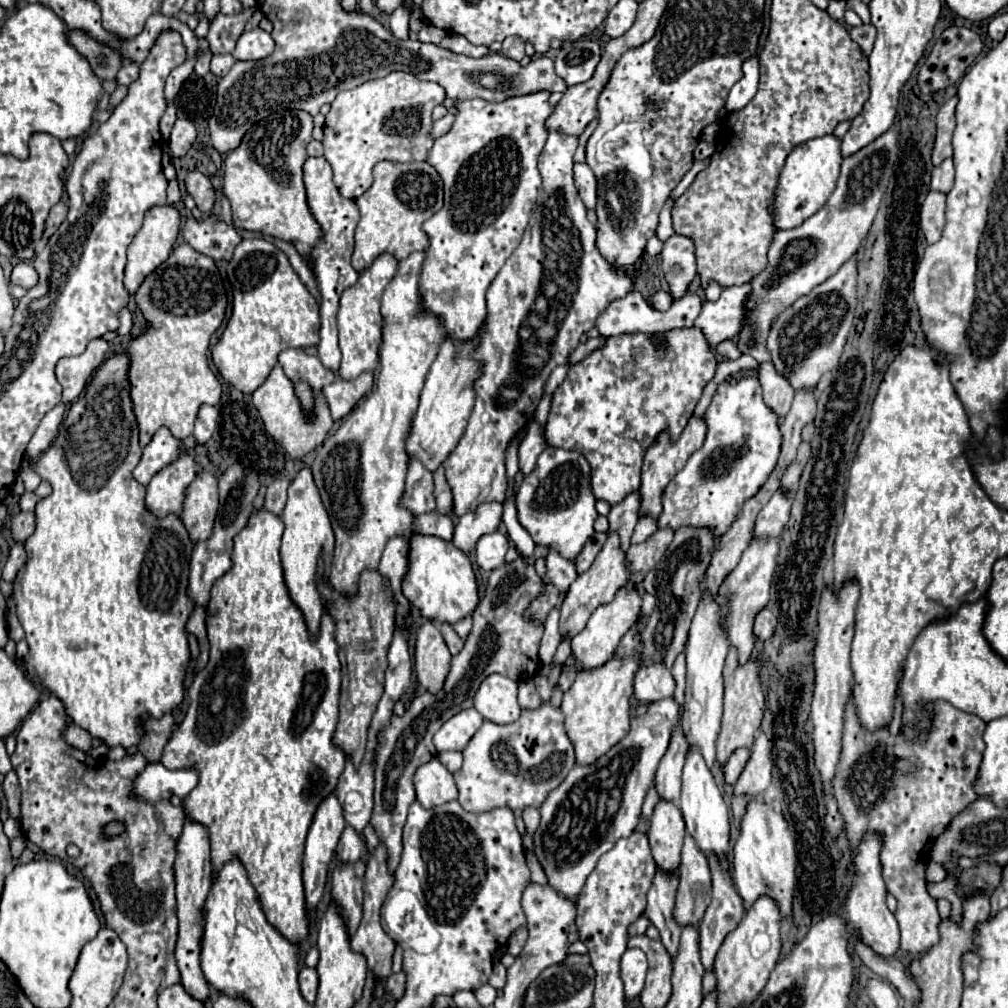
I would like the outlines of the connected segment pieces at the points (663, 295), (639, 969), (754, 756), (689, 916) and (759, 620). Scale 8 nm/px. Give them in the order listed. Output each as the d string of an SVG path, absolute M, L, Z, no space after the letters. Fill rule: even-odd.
M657 291L653 297L651 297L651 305L657 309L657 311L667 311L673 303L673 297L667 293L667 291Z
M627 949L619 961L621 969L621 981L625 987L625 999L633 1001L639 997L645 985L645 973L647 973L647 959L641 949Z
M757 733L751 749L751 759L745 765L739 781L735 783L735 795L761 795L771 783L771 743L763 733Z
M689 835L685 837L679 875L673 919L677 925L687 927L701 921L711 901L711 871L705 855L697 853L697 845L693 845L693 837Z
M763 609L755 617L755 629L753 629L753 633L757 635L757 639L767 641L769 637L773 637L775 627L777 627L777 617L769 609Z

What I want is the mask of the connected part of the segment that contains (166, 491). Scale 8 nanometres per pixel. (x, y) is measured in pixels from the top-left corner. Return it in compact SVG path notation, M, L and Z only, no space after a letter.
M181 445L179 457L163 467L147 485L145 505L149 513L157 519L163 519L167 515L179 517L185 501L185 491L197 479L197 473L195 455L191 455L187 447Z

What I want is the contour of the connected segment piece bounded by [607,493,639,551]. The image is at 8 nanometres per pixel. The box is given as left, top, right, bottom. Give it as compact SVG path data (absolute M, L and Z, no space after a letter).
M631 493L625 501L613 505L607 519L609 519L607 535L613 535L613 533L619 535L619 545L621 545L623 551L627 551L629 549L629 539L631 539L633 529L635 529L635 523L639 519L637 493Z

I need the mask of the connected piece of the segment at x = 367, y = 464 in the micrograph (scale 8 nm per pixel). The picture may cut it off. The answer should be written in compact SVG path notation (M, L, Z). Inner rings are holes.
M411 253L403 259L383 293L381 313L385 327L379 351L381 375L377 391L369 393L365 401L361 401L351 415L345 417L333 437L329 437L323 443L323 449L317 451L311 465L335 531L335 555L329 583L343 595L357 593L359 575L365 569L375 571L385 543L399 533L407 533L415 519L409 511L399 507L407 475L407 455L403 445L417 409L425 373L435 361L445 333L433 315L419 311L421 297L417 279L423 259L423 253Z

